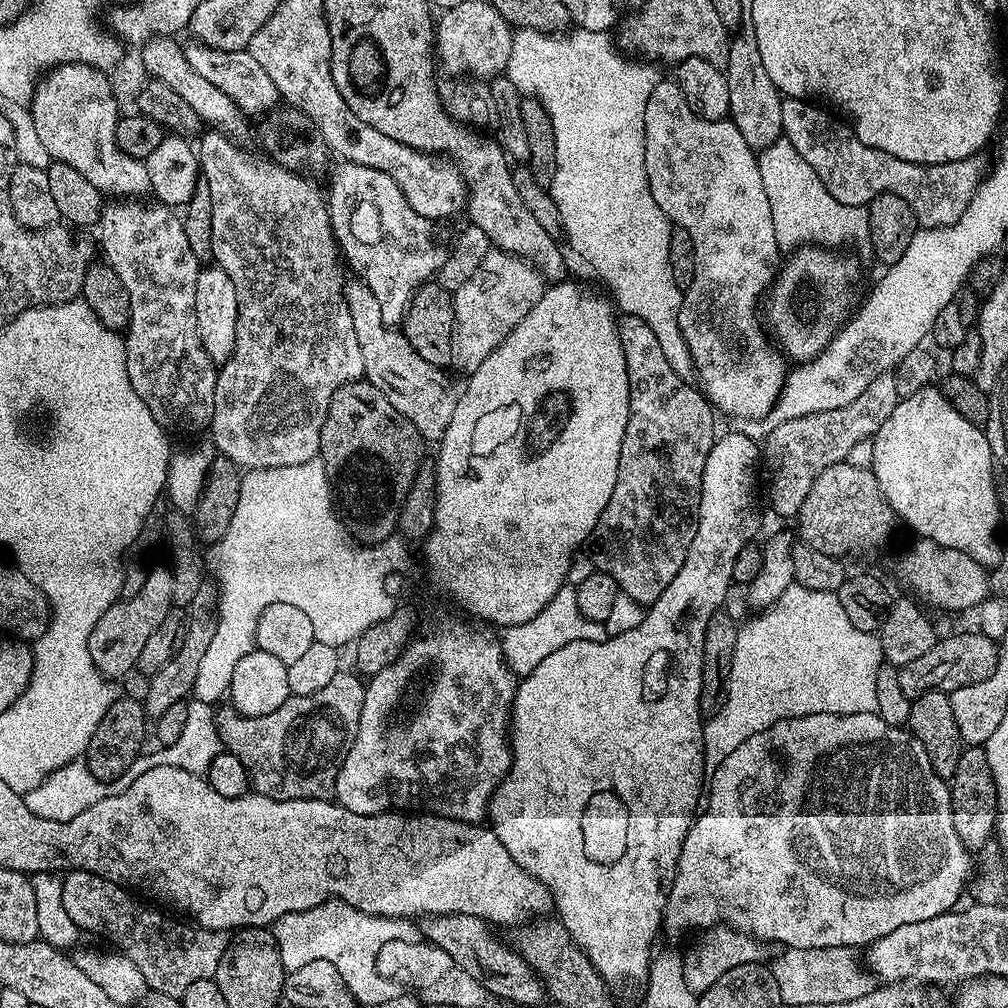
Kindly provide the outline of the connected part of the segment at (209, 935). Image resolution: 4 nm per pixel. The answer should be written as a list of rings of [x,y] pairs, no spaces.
[[[69,871],[63,877],[62,906],[77,929],[88,932],[108,932],[115,947],[128,956],[142,972],[147,987],[154,992],[183,997],[186,986],[211,980],[229,946],[227,931],[179,924],[131,896],[129,889],[115,880],[107,880],[93,872]]]

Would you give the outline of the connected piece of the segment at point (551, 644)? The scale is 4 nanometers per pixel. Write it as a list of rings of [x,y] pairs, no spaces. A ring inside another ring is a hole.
[[[565,586],[542,606],[539,614],[534,614],[530,622],[518,622],[509,624],[503,629],[500,645],[504,651],[504,661],[510,666],[510,670],[516,673],[517,677],[523,678],[530,675],[549,654],[554,654],[554,650],[562,650],[562,646],[570,646],[570,642],[579,640],[589,640],[590,642],[602,642],[609,639],[610,632],[607,632],[604,624],[594,622],[578,610],[578,598],[576,589],[572,586]]]

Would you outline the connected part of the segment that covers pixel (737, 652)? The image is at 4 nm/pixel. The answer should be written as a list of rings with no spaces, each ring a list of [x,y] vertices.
[[[793,582],[786,590],[786,594],[782,594],[782,598],[778,598],[778,602],[774,602],[759,614],[753,615],[747,622],[741,623],[739,630],[738,642],[734,642],[734,662],[730,662],[728,694],[724,697],[722,707],[713,716],[707,717],[704,725],[705,773],[711,774],[714,770],[718,770],[718,766],[724,761],[726,754],[730,754],[733,750],[738,750],[738,746],[742,746],[742,742],[746,742],[746,738],[766,730],[779,720],[785,720],[791,716],[822,714],[823,712],[826,714],[866,714],[867,712],[875,712],[878,706],[878,670],[880,665],[885,663],[884,651],[880,648],[880,638],[879,635],[866,630],[858,630],[858,626],[854,626],[854,622],[850,622],[849,616],[846,615],[846,610],[842,610],[842,602],[837,598],[836,593],[810,590],[806,586]]]

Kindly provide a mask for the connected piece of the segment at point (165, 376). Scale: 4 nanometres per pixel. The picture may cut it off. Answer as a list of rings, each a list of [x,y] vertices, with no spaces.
[[[120,198],[115,202],[105,203],[104,213],[100,215],[100,223],[98,225],[100,242],[104,246],[103,259],[114,270],[114,274],[118,274],[118,278],[122,278],[122,286],[126,286],[126,294],[130,294],[130,318],[128,319],[126,339],[124,340],[124,365],[126,366],[126,374],[130,378],[130,382],[134,386],[138,398],[142,398],[142,402],[146,402],[150,414],[154,414],[156,421],[169,433],[200,432],[203,428],[205,431],[211,425],[212,415],[214,414],[214,390],[216,389],[218,368],[217,365],[213,364],[212,359],[209,358],[206,350],[202,346],[202,338],[198,334],[198,322],[194,314],[194,294],[198,290],[198,274],[200,273],[202,264],[201,261],[194,258],[194,250],[190,250],[190,241],[186,239],[183,219],[177,213],[175,216],[172,213],[175,211],[171,207],[159,202],[151,202],[152,204],[142,203],[146,202],[137,202],[132,198]]]

